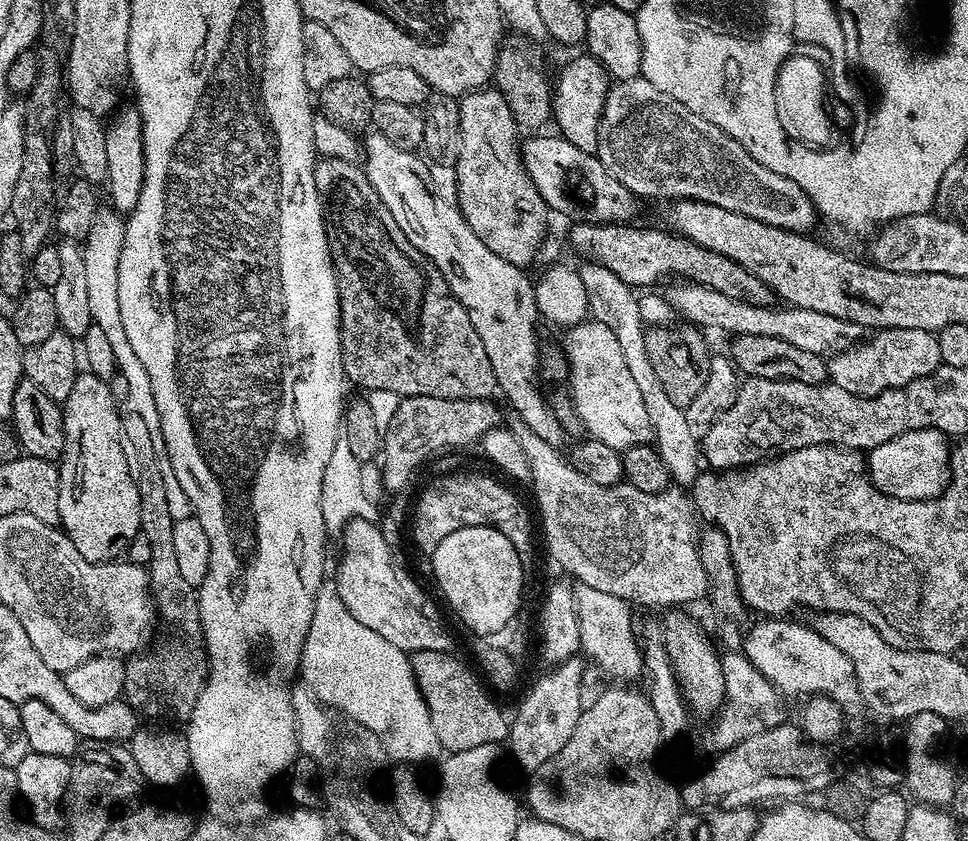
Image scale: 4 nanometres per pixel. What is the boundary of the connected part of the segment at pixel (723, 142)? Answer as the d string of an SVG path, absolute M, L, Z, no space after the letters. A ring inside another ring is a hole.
M643 78L622 80L608 89L608 97L602 110L598 142L595 156L630 190L637 198L644 196L668 196L669 201L697 200L710 206L720 206L722 210L734 210L734 214L746 214L758 222L785 228L791 232L811 233L818 221L816 205L793 180L782 178L772 170L762 166L751 152L740 145L728 132L724 132L714 122L706 122L694 110L682 102L659 92L653 84ZM636 100L644 104L636 112Z

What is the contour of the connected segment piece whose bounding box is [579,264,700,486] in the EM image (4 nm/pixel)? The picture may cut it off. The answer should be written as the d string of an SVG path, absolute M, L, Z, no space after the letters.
M588 264L585 270L582 270L579 275L586 290L586 298L588 311L591 319L602 322L604 326L613 331L615 338L618 339L618 346L622 349L622 356L626 361L626 368L633 376L634 382L637 383L638 390L641 391L642 402L645 403L646 414L650 417L650 422L653 431L654 444L659 454L667 466L669 479L680 486L692 485L698 474L698 462L700 463L700 444L691 431L687 429L686 416L682 408L674 405L667 397L665 387L658 379L658 374L655 373L653 366L650 363L649 354L646 353L645 336L646 326L641 318L639 308L639 299L631 285L621 281L613 271L606 270L603 265Z

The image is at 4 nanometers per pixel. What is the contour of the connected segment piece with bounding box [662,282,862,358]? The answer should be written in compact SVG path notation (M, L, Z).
M672 282L662 292L665 302L671 306L677 317L685 316L687 323L701 329L717 328L720 332L732 332L735 337L754 334L782 338L782 342L790 342L790 346L798 346L798 350L806 350L815 356L827 357L829 354L845 352L861 339L862 329L859 324L851 324L842 318L834 318L834 314L818 314L818 310L806 310L791 306L758 307L734 298L726 298L726 294L718 294L718 290L710 290L701 284L691 282Z

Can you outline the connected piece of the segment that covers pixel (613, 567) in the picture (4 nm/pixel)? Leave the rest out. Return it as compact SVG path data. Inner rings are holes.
M519 422L513 424L513 428L510 429L511 435L516 436L522 446L522 454L526 454L526 458L528 459L530 485L532 484L532 492L536 495L536 508L540 511L540 520L544 523L544 540L548 543L548 552L573 576L573 581L591 586L594 590L605 591L606 594L620 597L623 600L631 602L633 605L639 606L640 604L650 608L686 604L693 598L694 594L703 593L703 590L707 589L708 578L698 557L699 549L694 542L692 545L692 524L688 521L688 504L686 501L680 500L679 496L672 492L674 490L646 494L642 490L635 488L633 484L627 482L621 482L611 488L598 486L598 482L590 482L586 479L579 470L572 467L571 463L565 457L563 460L556 453L557 449L553 445L542 442L542 438L538 438L538 434L534 434L534 430L530 430L527 426ZM688 564L696 564L696 580L688 580Z

